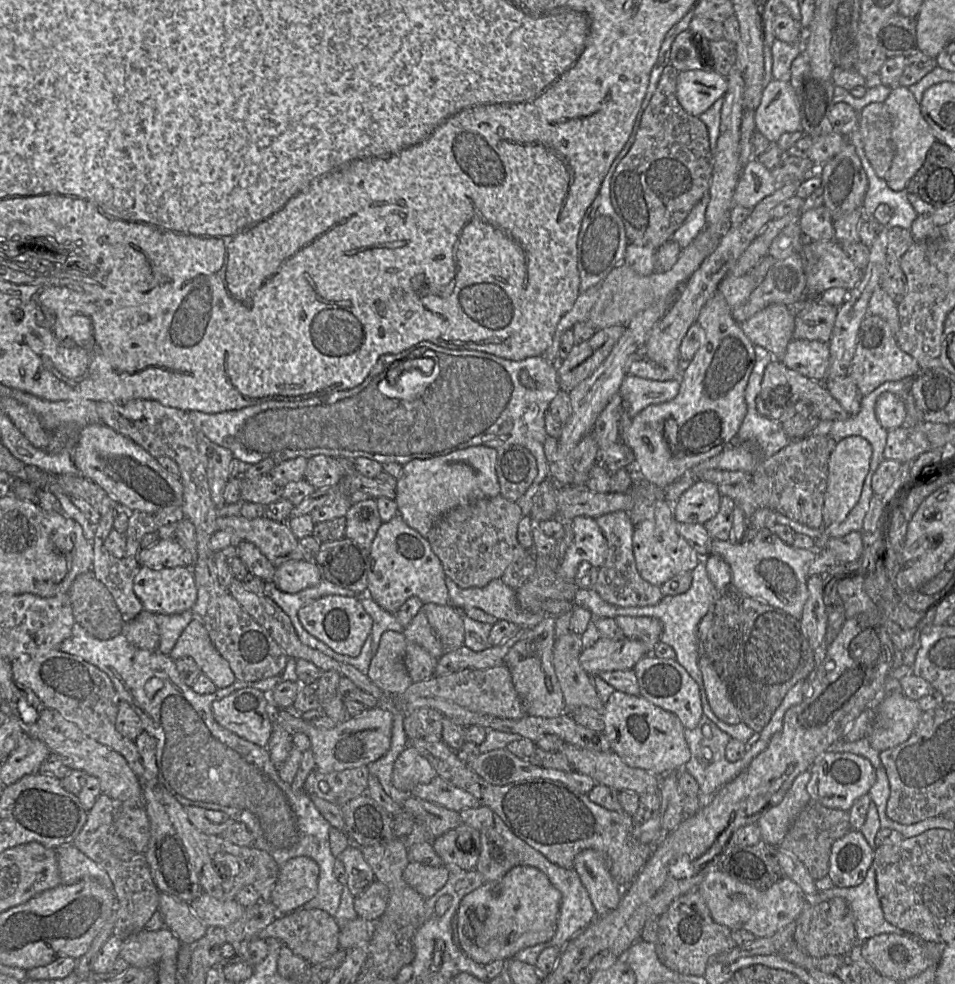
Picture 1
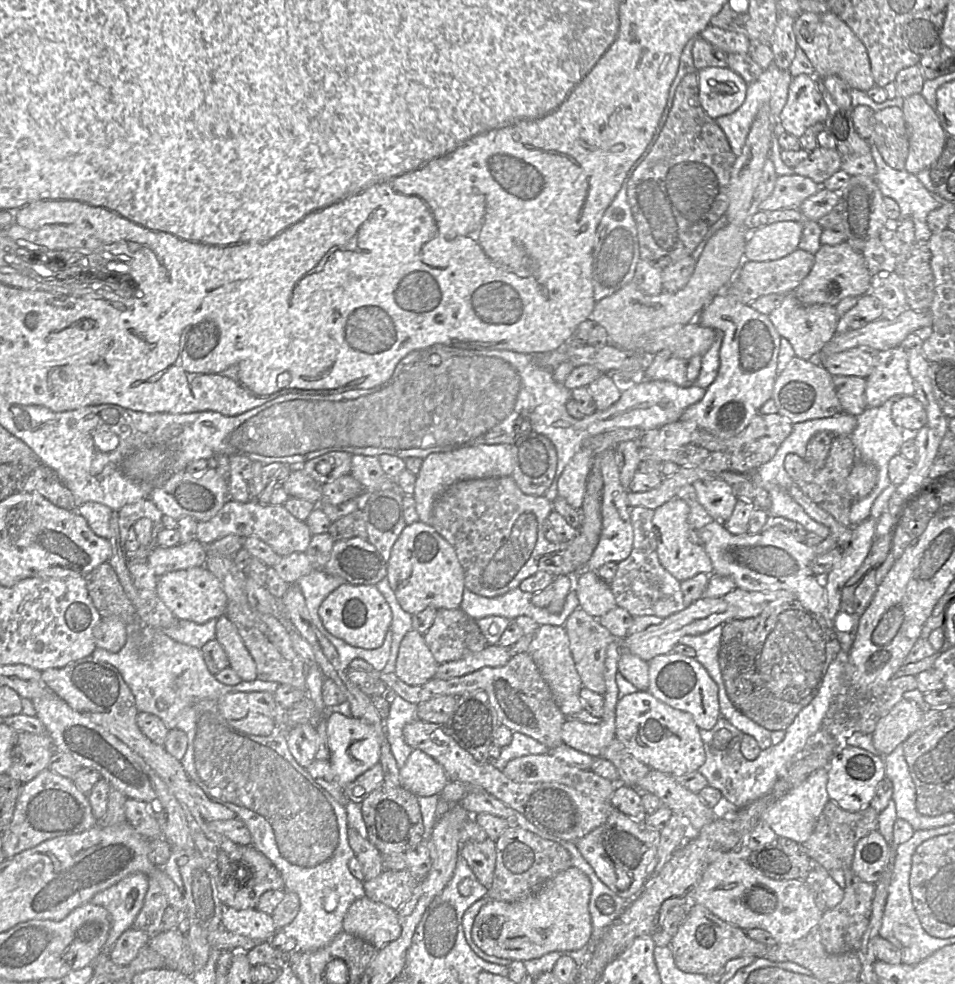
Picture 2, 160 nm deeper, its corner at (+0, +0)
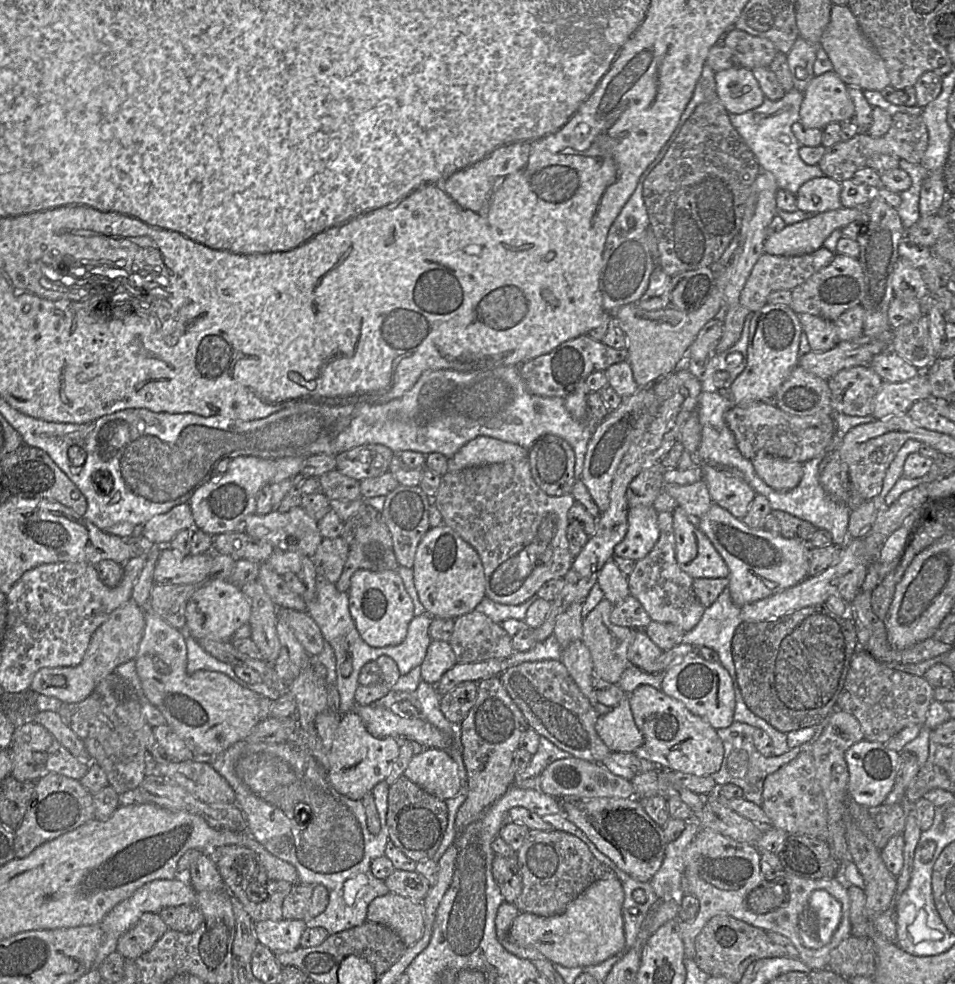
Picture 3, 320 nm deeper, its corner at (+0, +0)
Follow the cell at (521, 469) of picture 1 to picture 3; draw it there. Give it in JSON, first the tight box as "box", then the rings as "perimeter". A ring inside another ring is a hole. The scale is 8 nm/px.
{"box":[529,434,575,496],"perimeter":[[[546,434],[538,438],[530,449],[529,460],[536,484],[550,496],[571,492],[575,477],[575,453],[563,438]]]}

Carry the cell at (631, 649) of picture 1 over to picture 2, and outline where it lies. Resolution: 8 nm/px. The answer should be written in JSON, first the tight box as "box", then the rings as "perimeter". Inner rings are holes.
{"box":[618,587,795,662],"perimeter":[[[736,587],[731,592],[718,598],[702,597],[687,605],[685,609],[663,618],[660,624],[649,626],[641,632],[618,639],[619,645],[621,650],[628,651],[648,662],[658,655],[670,653],[683,636],[704,634],[718,625],[733,620],[753,618],[760,615],[770,605],[778,605],[795,599],[795,595],[788,590],[757,592]]]}

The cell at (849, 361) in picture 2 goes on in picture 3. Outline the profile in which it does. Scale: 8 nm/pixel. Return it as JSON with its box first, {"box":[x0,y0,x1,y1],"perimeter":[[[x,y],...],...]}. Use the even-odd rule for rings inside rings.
{"box":[868,350,922,383],"perimeter":[[[892,350],[874,355],[868,365],[883,381],[892,383],[907,381],[922,372]]]}

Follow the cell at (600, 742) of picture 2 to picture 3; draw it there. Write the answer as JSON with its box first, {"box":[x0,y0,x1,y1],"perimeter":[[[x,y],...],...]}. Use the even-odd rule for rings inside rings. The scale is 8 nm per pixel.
{"box":[595,697,644,752],"perimeter":[[[628,697],[597,719],[595,729],[601,740],[612,752],[634,752],[644,738],[631,712]]]}

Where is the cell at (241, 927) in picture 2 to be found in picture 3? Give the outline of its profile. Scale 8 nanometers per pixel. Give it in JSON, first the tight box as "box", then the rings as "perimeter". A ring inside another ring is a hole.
{"box":[255,920,307,953],"perimeter":[[[279,920],[255,922],[257,941],[274,953],[293,951],[299,948],[300,938],[307,929],[304,920]]]}

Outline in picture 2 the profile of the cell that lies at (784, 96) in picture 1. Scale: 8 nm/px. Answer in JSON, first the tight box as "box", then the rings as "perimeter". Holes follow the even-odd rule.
{"box":[779,74,828,138],"perimeter":[[[807,74],[793,77],[789,85],[787,102],[779,115],[782,129],[799,138],[808,127],[823,122],[827,115],[828,106],[818,89],[817,79]]]}

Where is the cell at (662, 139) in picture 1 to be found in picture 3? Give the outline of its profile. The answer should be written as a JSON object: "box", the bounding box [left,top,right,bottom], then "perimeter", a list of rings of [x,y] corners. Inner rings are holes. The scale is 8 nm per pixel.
{"box":[642,98,763,277],"perimeter":[[[718,98],[697,105],[679,127],[660,162],[642,181],[649,228],[658,246],[657,265],[671,277],[700,268],[710,268],[717,274],[725,269],[739,246],[745,203],[751,186],[763,169],[731,124],[729,116]]]}

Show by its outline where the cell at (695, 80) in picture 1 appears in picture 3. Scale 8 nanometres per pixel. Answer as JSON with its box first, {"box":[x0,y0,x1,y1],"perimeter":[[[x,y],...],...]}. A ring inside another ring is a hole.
{"box":[715,68,766,114],"perimeter":[[[731,68],[715,72],[716,94],[729,114],[742,114],[766,99],[752,71]]]}

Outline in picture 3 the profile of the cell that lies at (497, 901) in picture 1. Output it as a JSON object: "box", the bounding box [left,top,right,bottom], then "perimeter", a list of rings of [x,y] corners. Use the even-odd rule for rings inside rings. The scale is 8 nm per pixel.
{"box":[509,878,626,968],"perimeter":[[[617,878],[597,880],[562,914],[544,917],[520,912],[511,924],[509,935],[518,945],[539,951],[553,964],[575,968],[596,965],[621,955],[626,949],[624,899],[625,893]]]}

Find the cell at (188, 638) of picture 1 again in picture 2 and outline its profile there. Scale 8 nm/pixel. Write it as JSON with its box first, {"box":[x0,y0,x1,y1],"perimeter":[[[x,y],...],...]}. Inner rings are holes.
{"box":[215,616,256,682],"perimeter":[[[222,616],[215,621],[215,626],[215,640],[225,651],[229,660],[229,668],[233,669],[244,682],[256,680],[255,661],[235,625],[226,616]]]}

